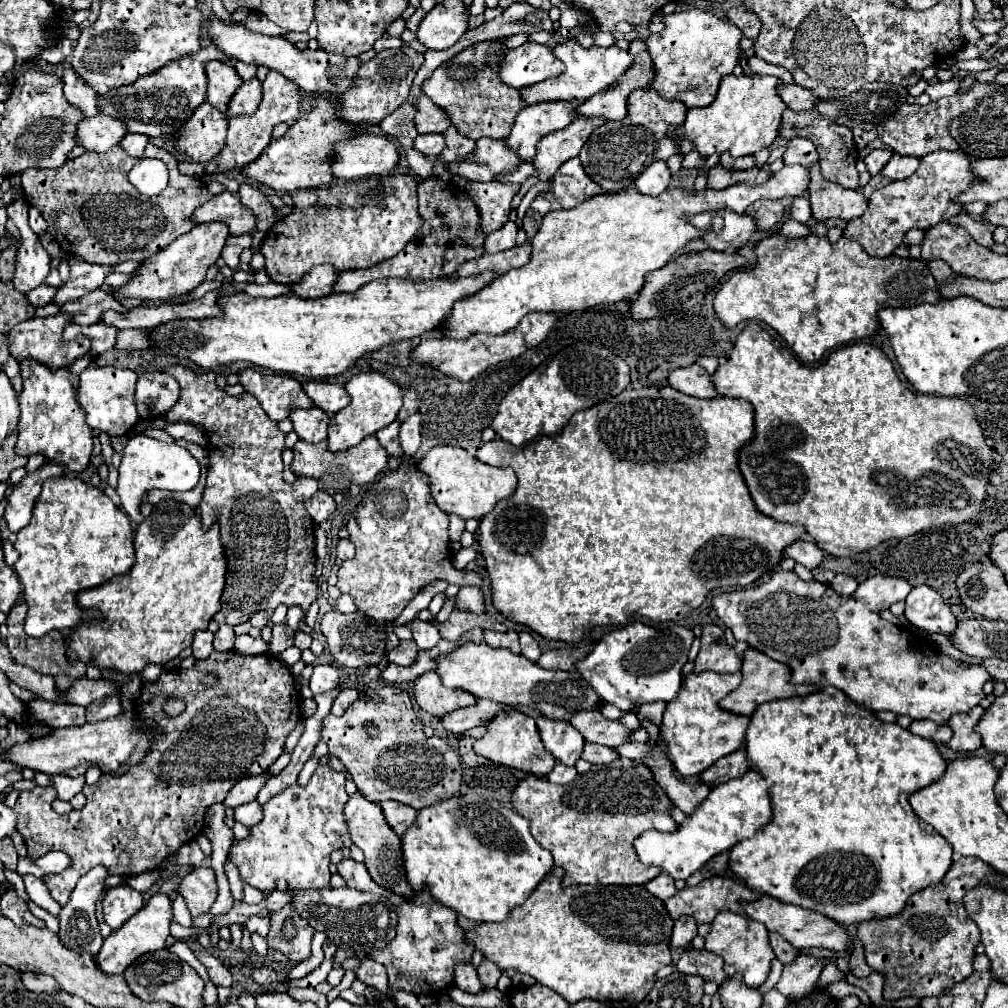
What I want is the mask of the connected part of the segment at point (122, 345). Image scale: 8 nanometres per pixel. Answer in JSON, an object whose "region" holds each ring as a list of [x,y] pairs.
{"region":[[[148,328],[120,330],[116,348],[120,348],[120,350],[146,350],[146,348],[152,348],[152,330],[148,330]]]}

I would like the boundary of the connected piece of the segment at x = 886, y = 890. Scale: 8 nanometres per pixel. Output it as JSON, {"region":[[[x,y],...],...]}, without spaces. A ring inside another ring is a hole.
{"region":[[[830,686],[830,688],[822,688],[814,694],[808,694],[804,698],[786,698],[786,700],[772,700],[772,702],[760,704],[756,708],[756,712],[752,714],[752,720],[750,720],[750,726],[748,726],[748,732],[744,738],[744,748],[748,754],[750,768],[760,772],[764,776],[764,780],[770,784],[770,798],[772,798],[772,808],[774,808],[772,822],[762,832],[758,832],[750,840],[742,840],[740,844],[736,844],[730,850],[732,872],[738,874],[740,878],[744,878],[744,882],[750,888],[770,894],[772,898],[776,898],[780,902],[796,904],[796,906],[804,906],[804,908],[822,912],[822,914],[830,916],[832,920],[836,920],[844,926],[850,926],[850,924],[860,924],[864,920],[896,916],[898,912],[902,912],[906,900],[912,894],[916,894],[928,886],[940,884],[940,880],[950,870],[952,846],[934,828],[928,828],[928,824],[922,824],[922,820],[912,812],[910,802],[908,802],[910,794],[926,788],[928,784],[940,780],[946,774],[946,760],[942,758],[942,754],[938,752],[938,748],[932,740],[914,736],[912,732],[900,728],[898,724],[886,724],[886,722],[878,720],[872,710],[862,708],[860,704],[854,704],[854,700],[844,696],[844,692]]]}

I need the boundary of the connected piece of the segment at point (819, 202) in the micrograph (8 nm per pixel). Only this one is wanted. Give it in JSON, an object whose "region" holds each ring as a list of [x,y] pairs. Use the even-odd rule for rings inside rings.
{"region":[[[820,166],[810,168],[810,186],[808,200],[812,204],[812,214],[818,220],[826,218],[842,218],[852,220],[862,216],[868,208],[868,198],[860,190],[844,188],[836,182],[828,182],[820,176]]]}

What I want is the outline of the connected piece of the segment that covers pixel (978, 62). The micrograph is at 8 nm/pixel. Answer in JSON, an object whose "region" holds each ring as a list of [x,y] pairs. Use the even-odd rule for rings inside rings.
{"region":[[[974,58],[974,60],[960,60],[956,64],[960,70],[970,70],[970,72],[982,72],[988,68],[988,64],[982,58]]]}

